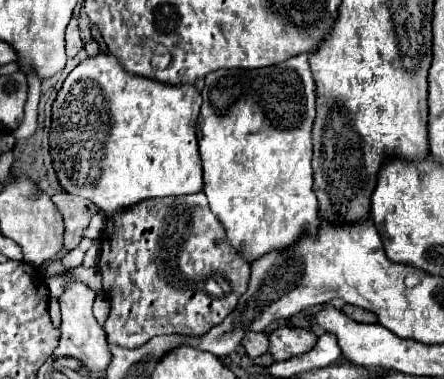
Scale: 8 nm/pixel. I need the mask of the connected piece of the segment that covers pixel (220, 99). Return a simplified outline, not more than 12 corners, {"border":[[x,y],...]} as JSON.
{"border":[[309,56],[205,76],[203,192],[247,262],[317,234]]}

